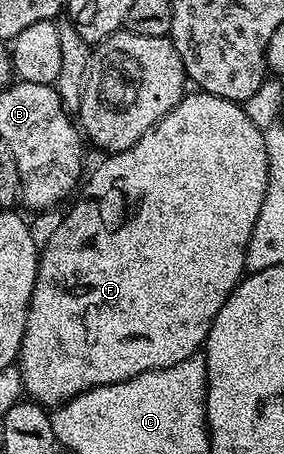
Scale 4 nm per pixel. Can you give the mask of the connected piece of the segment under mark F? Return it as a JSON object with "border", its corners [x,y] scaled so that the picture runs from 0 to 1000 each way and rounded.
{"border":[[[648,205],[641,220],[546,280],[511,291],[511,300],[496,300],[482,317],[468,317],[451,330],[430,330],[423,339],[366,346],[366,357],[324,379],[320,394],[306,392],[289,403],[292,430],[197,493],[194,509],[165,524],[165,535],[148,535],[137,555],[137,606],[116,634],[88,740],[74,749],[60,791],[60,833],[63,839],[67,833],[81,839],[81,850],[95,857],[92,874],[155,899],[218,894],[225,885],[268,877],[275,868],[296,868],[306,859],[437,841],[468,828],[496,828],[496,819],[577,815],[704,778],[736,740],[736,722],[750,722],[750,705],[764,705],[764,687],[778,687],[778,670],[792,670],[799,654],[863,610],[870,540],[891,520],[905,476],[919,476],[919,449],[940,421],[940,319],[926,306],[926,289],[905,273],[891,273],[891,264],[877,264],[866,240],[845,227],[746,207],[683,205]]]}

